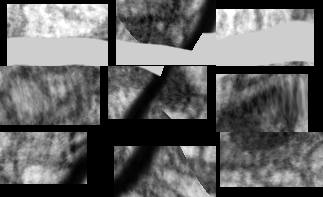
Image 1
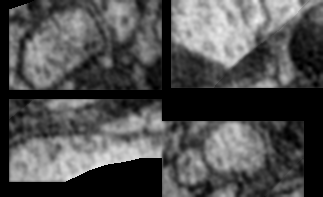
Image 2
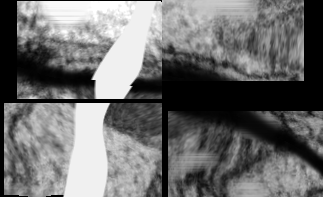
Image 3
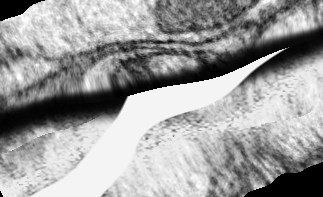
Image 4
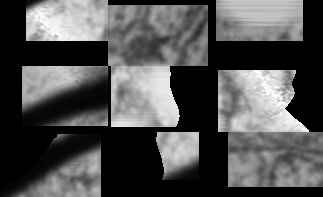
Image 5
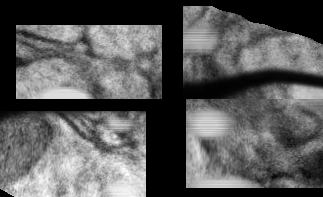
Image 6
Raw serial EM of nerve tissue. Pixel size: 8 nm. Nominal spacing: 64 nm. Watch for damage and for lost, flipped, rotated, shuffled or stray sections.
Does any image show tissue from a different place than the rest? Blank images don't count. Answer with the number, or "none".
none

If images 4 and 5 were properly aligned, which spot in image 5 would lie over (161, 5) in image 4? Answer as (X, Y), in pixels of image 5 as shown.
(148, 108)

